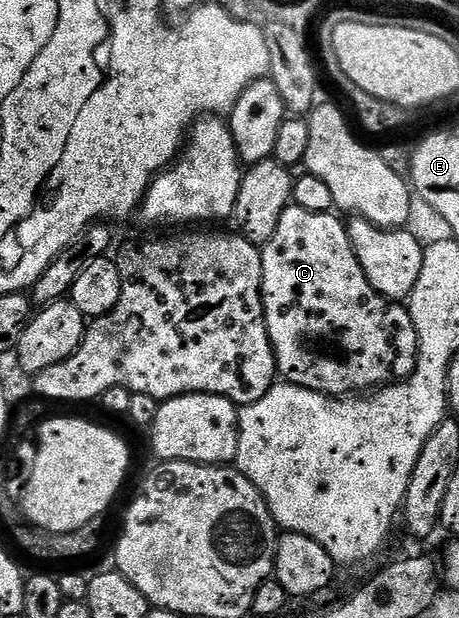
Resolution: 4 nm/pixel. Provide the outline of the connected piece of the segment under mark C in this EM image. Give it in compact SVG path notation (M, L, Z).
M290 203L279 217L279 226L275 226L275 234L261 248L263 262L263 278L261 279L261 306L265 317L265 325L269 331L269 341L277 359L277 370L280 379L287 384L303 386L307 390L322 392L325 396L349 398L354 394L365 394L387 384L396 384L405 380L415 370L417 365L417 335L415 326L411 322L411 314L404 303L388 300L379 295L367 282L367 274L363 274L363 266L359 266L359 258L355 258L355 250L351 246L351 238L346 221L333 212L312 212L303 210L297 204Z

